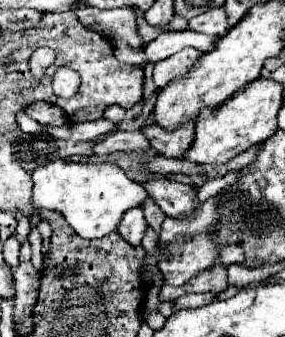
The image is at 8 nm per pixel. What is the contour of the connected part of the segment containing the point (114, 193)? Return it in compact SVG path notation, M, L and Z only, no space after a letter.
M56 160L34 170L32 180L34 206L60 212L72 230L86 240L98 240L116 232L118 222L122 222L122 214L130 208L142 206L148 198L146 190L132 182L116 164L76 164Z

